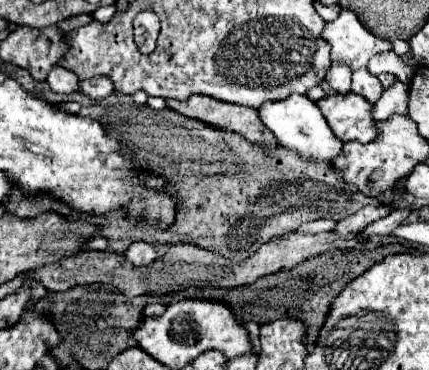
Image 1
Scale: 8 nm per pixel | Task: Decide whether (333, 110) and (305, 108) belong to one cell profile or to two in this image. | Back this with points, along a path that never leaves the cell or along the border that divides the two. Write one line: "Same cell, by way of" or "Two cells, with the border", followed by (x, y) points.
Two cells, with the border (317, 100), (317, 104), (322, 110), (326, 121), (328, 121), (330, 129), (345, 144)

